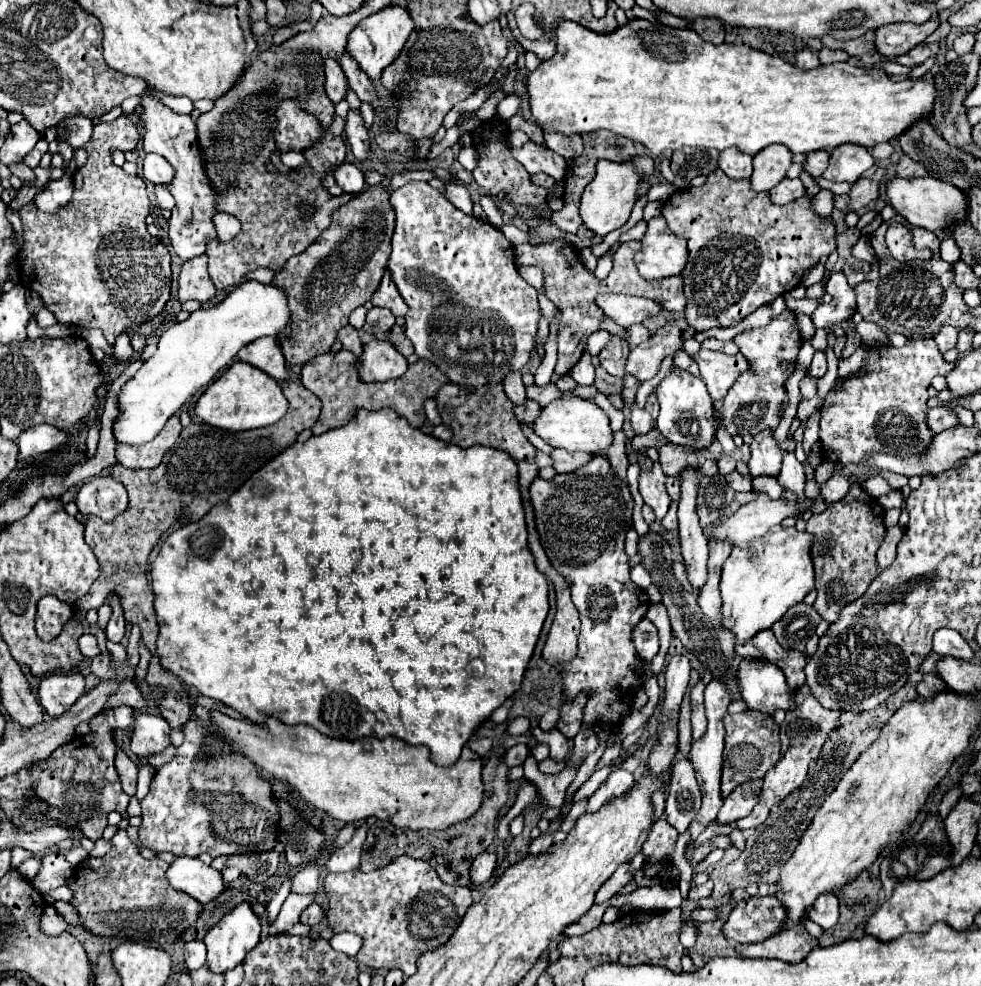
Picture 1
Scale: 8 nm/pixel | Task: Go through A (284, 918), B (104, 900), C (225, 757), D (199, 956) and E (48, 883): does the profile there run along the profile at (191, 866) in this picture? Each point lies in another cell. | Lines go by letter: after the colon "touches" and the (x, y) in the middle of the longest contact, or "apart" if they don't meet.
A: apart
B: touches (180, 890)
C: touches (186, 855)
D: apart
E: apart

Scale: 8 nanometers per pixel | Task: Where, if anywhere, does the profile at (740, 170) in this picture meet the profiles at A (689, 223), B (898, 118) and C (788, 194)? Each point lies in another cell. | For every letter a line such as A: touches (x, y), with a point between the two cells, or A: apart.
A: touches (729, 176)
B: touches (737, 150)
C: apart

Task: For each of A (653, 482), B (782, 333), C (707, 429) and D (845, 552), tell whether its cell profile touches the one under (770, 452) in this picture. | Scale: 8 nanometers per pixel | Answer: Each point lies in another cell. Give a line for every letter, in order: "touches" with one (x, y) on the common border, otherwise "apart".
A: apart
B: touches (764, 430)
C: apart
D: apart

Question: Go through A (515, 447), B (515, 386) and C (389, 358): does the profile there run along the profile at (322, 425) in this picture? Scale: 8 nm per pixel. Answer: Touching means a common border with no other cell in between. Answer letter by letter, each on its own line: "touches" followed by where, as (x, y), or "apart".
A: touches (441, 387)
B: apart
C: touches (376, 381)

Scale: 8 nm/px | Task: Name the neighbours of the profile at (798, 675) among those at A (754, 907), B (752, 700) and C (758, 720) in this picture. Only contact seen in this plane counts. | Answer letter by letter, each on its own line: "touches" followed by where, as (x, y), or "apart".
A: apart
B: touches (781, 672)
C: apart

